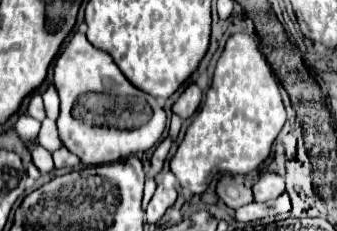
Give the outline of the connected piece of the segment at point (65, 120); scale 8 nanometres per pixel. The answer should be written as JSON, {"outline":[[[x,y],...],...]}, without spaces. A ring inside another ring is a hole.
{"outline":[[[83,33],[71,35],[71,39],[65,43],[61,55],[57,57],[53,71],[55,71],[53,81],[55,81],[55,87],[61,97],[61,113],[57,117],[59,139],[71,153],[75,153],[81,159],[81,163],[85,163],[85,165],[115,163],[123,157],[129,157],[135,153],[145,153],[159,141],[159,137],[165,129],[163,107],[157,103],[155,97],[133,87],[127,81],[127,77],[121,73],[121,69],[115,65],[111,55],[101,49],[93,49]]]}

